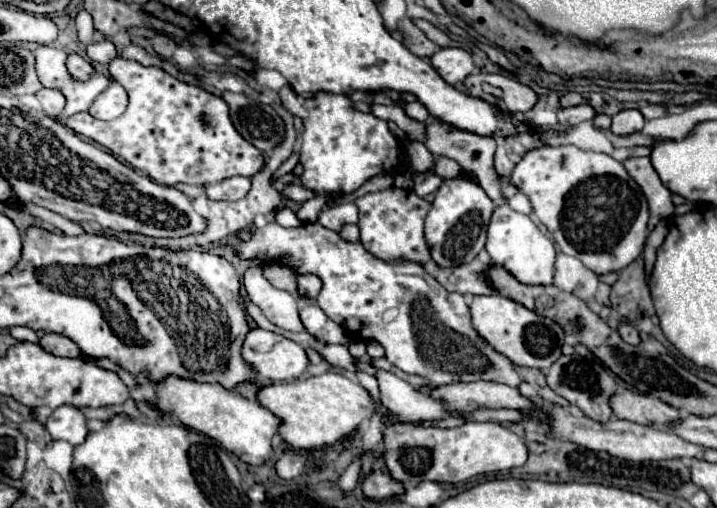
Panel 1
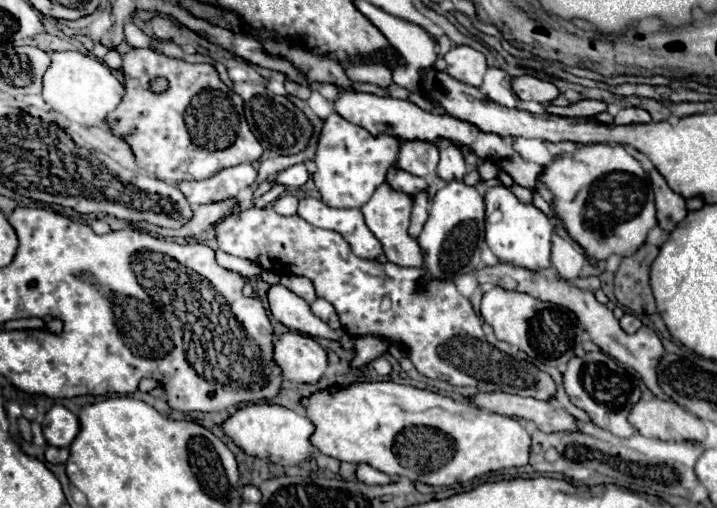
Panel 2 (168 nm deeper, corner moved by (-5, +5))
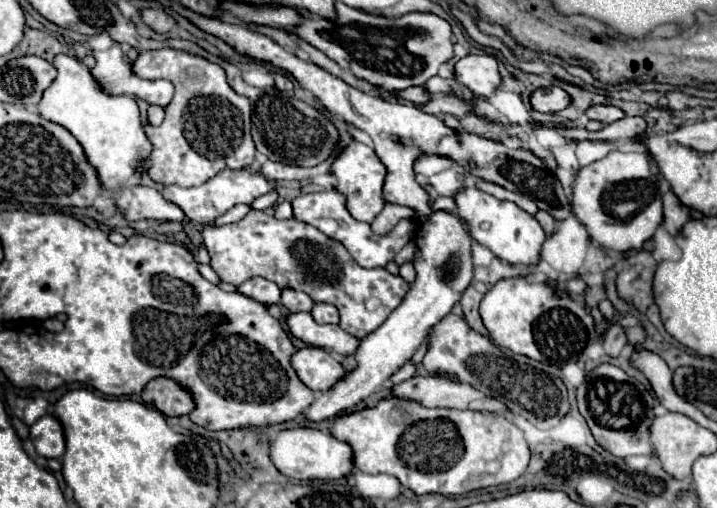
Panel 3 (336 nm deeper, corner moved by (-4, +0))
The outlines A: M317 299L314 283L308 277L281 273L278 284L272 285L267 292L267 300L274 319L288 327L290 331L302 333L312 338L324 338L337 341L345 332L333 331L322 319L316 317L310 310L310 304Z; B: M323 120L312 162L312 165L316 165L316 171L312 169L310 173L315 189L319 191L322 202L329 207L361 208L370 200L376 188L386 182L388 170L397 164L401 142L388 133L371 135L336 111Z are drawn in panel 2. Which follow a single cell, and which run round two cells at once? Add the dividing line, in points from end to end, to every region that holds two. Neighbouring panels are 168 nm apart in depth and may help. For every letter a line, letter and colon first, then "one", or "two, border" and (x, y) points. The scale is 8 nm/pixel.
A: two, border (279, 282), (287, 286), (309, 304)
B: one

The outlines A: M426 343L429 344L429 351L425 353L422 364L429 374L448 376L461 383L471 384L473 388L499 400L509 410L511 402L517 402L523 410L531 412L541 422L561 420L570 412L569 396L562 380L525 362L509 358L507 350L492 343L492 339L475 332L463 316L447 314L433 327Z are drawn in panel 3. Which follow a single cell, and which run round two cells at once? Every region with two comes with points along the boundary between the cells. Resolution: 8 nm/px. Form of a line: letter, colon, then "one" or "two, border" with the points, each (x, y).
A: one

